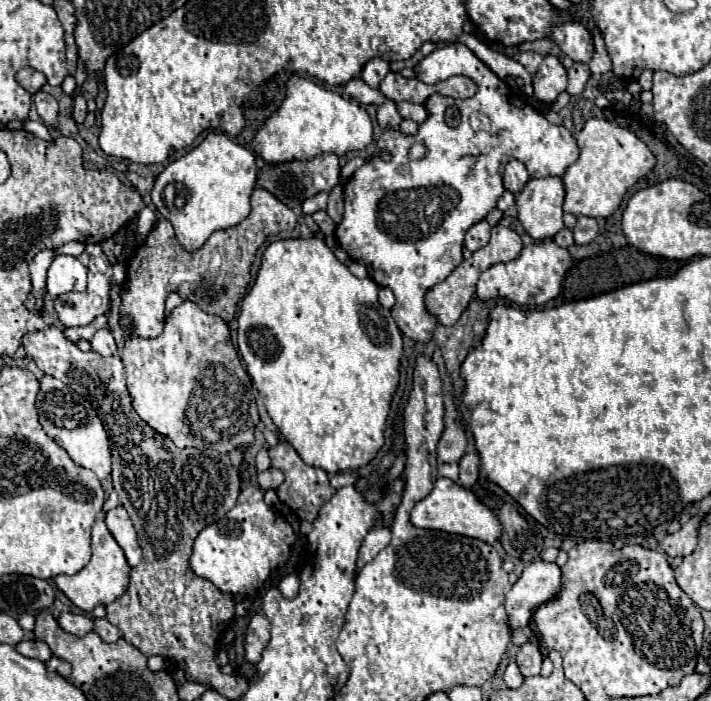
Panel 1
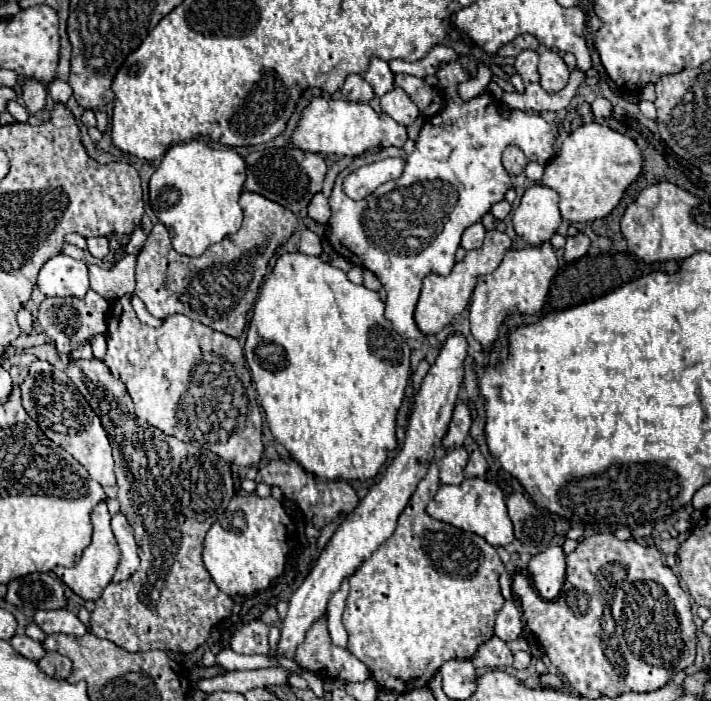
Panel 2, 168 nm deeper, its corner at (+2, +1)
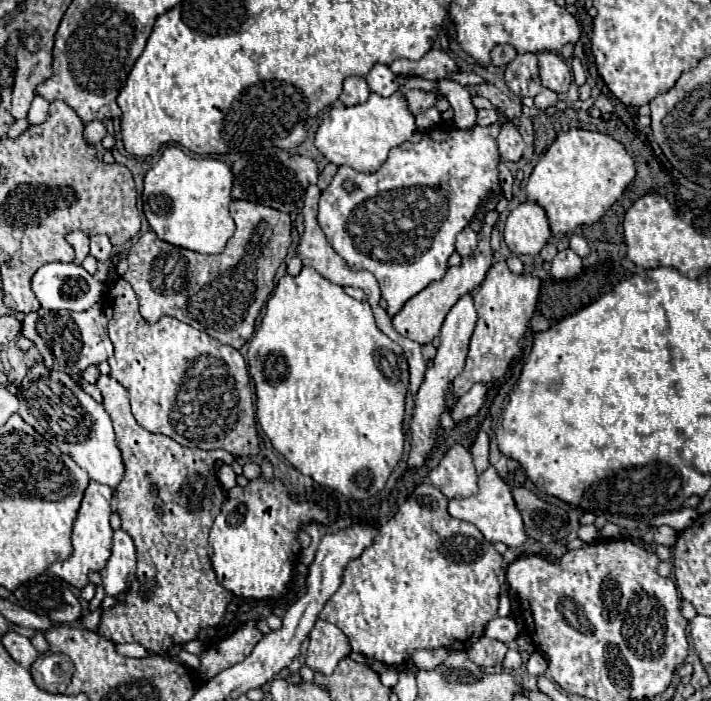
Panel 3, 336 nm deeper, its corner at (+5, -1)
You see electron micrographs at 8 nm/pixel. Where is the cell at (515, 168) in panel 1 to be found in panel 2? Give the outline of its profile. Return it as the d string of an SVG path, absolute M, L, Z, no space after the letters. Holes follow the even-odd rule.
M507 147L503 151L503 167L511 177L521 175L525 171L525 165L527 165L527 157L519 147Z

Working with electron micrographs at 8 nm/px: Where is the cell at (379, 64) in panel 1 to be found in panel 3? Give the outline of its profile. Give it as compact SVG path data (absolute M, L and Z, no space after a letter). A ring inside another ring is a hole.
M374 65L370 69L370 73L366 75L366 81L368 81L370 91L374 91L382 97L390 97L390 93L398 91L398 87L400 87L398 77L386 65Z

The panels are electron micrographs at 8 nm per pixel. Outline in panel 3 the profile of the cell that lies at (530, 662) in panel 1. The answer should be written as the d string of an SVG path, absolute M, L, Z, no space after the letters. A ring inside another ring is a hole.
M508 649L508 653L506 653L502 665L504 665L504 669L518 669L518 667L522 665L522 657L520 657L520 653L518 653L516 649Z

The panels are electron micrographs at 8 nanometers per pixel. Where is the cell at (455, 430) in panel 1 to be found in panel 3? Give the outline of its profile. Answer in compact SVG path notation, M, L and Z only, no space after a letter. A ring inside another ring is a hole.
M476 383L466 395L462 395L452 411L454 421L462 421L476 415L486 401L486 393L488 393L488 387L484 383Z

